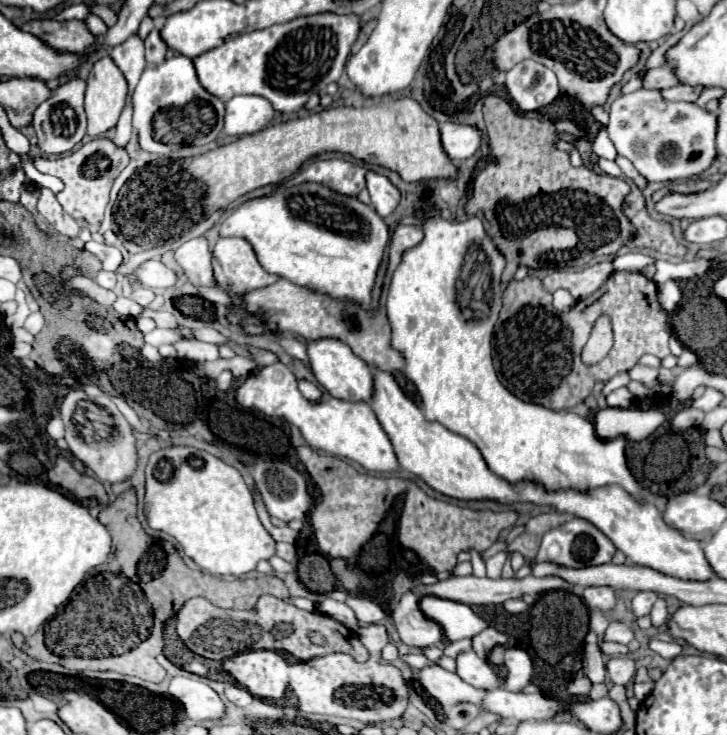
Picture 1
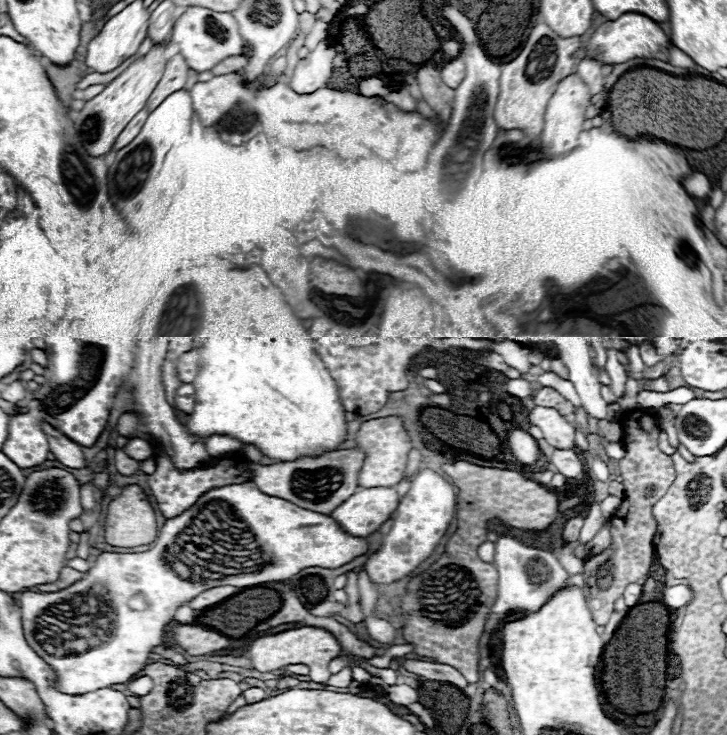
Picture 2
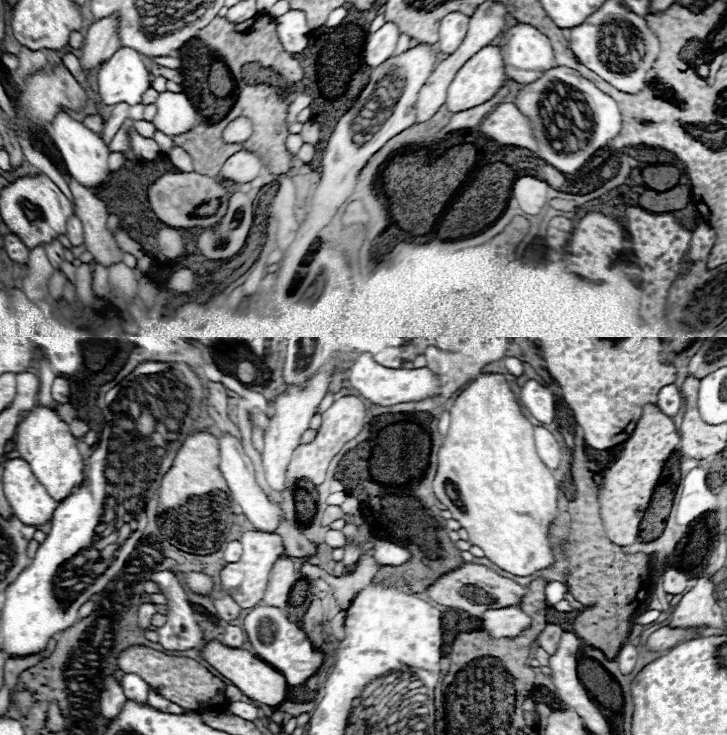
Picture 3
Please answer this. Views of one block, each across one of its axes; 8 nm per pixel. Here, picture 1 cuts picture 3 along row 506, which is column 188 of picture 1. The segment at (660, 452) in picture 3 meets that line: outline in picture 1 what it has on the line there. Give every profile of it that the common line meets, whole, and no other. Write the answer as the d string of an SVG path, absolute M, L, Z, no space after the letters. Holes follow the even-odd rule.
M262 596L252 610L228 610L228 612L222 612L222 608L210 604L206 598L190 598L180 608L180 612L176 614L176 630L178 630L178 636L184 640L184 644L194 654L204 656L208 660L226 660L230 656L250 652L250 650L286 650L302 662L318 658L318 656L326 656L326 654L334 654L334 652L352 654L358 662L366 662L368 656L370 656L368 650L358 640L358 636L352 630L348 630L344 624L340 624L338 620L334 620L328 614L322 614L322 612L300 610L300 608L292 606L288 600L282 600L282 598L276 598L276 596ZM310 632L320 632L322 638L324 638L324 644L322 646L312 644L310 638L308 638Z

